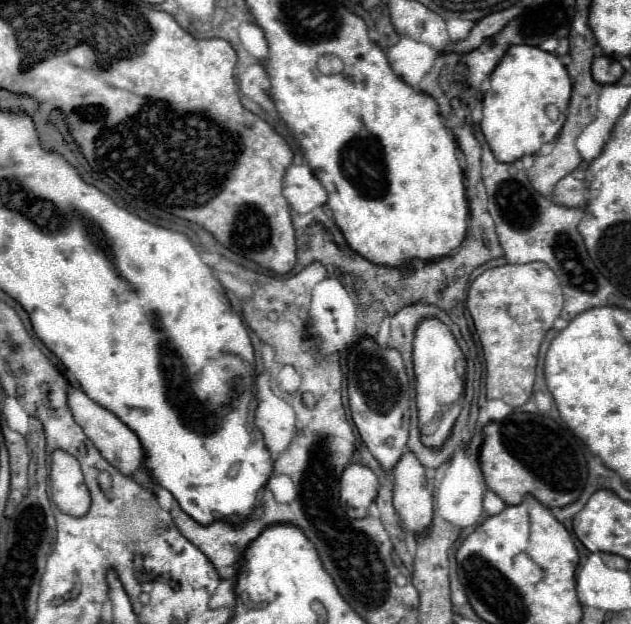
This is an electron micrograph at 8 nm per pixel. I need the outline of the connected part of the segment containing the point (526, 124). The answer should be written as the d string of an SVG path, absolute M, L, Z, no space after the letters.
M510 46L494 68L490 76L490 90L482 100L484 118L480 126L486 142L494 150L494 156L500 162L514 162L526 154L538 154L544 144L558 136L566 120L564 114L560 114L558 120L550 120L544 108L554 104L560 112L566 112L570 92L572 82L558 56L544 52L538 46Z

